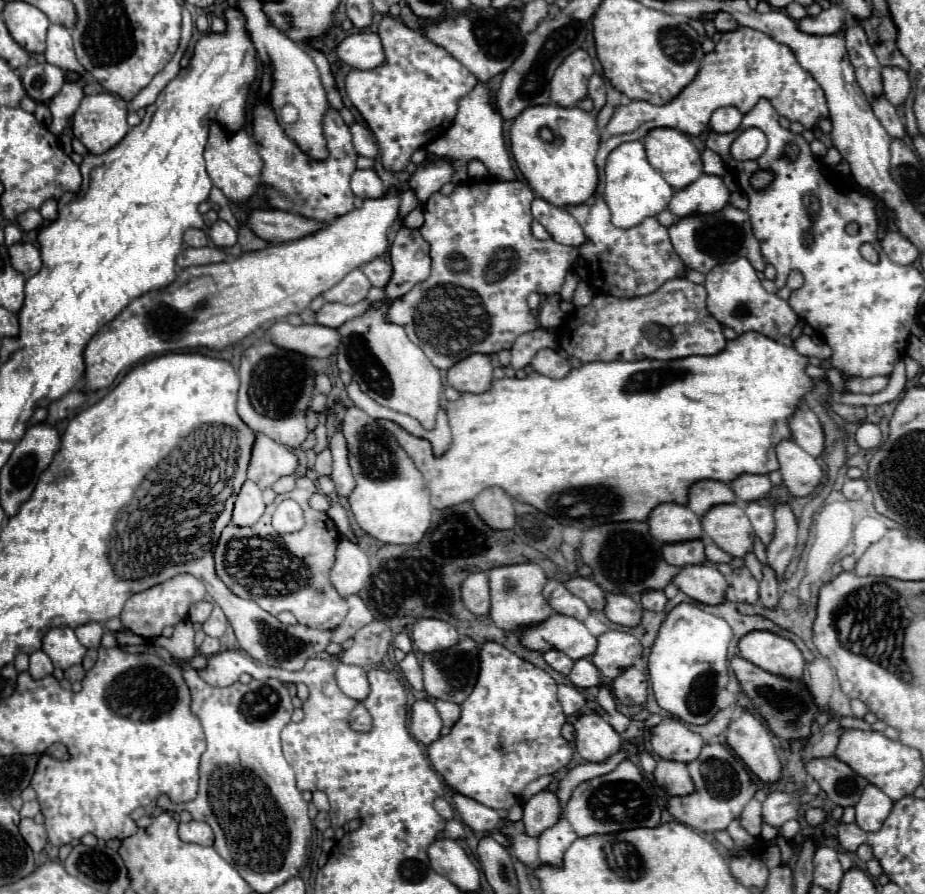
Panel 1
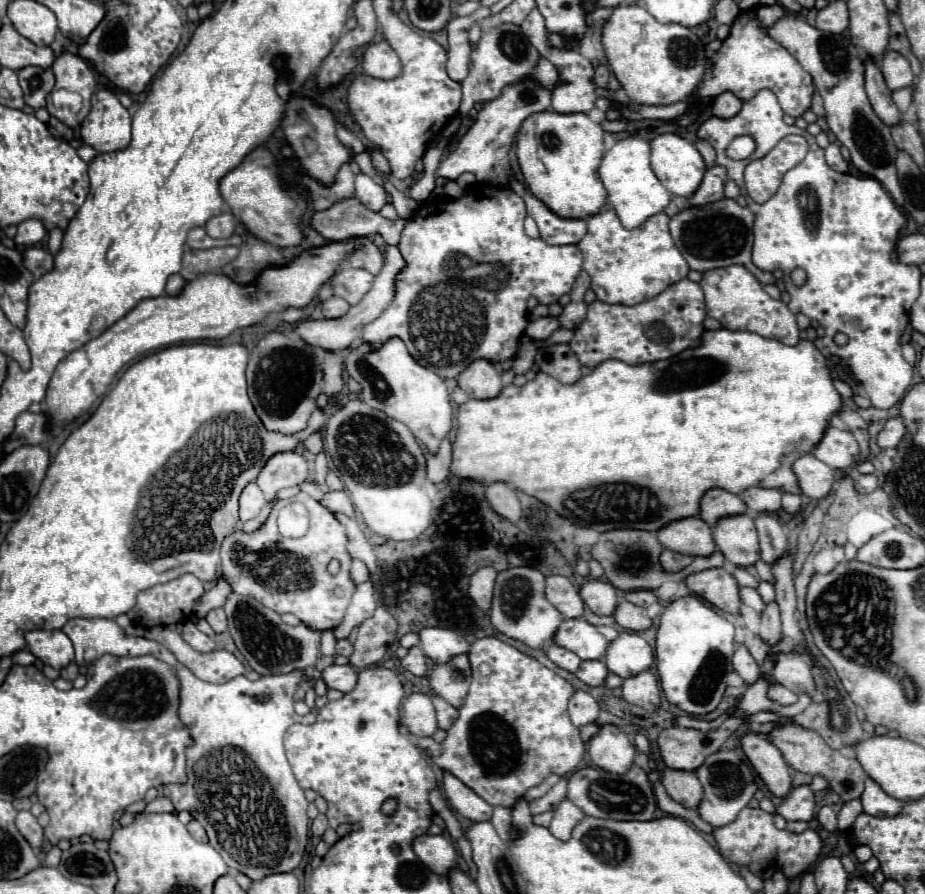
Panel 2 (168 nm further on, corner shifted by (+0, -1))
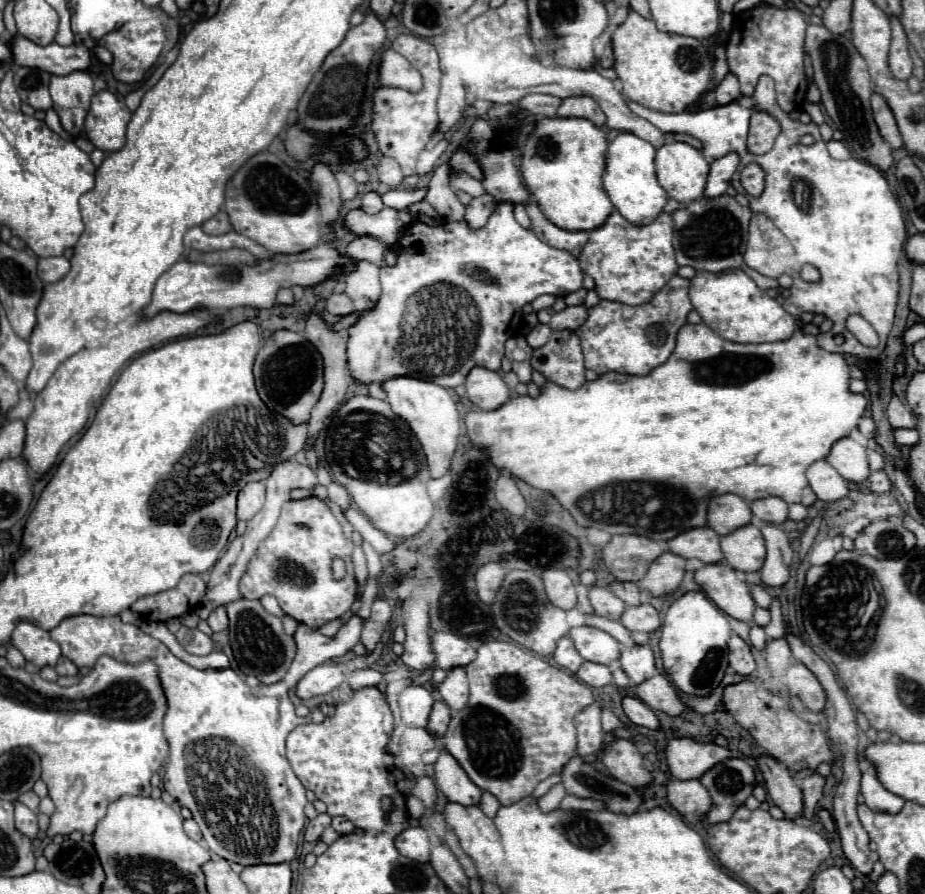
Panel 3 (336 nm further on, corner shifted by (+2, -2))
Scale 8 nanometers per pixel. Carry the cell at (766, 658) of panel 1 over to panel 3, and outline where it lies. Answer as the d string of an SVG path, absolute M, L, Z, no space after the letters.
M795 663L787 671L787 687L793 695L797 695L805 703L807 709L815 713L825 709L825 689L805 665Z

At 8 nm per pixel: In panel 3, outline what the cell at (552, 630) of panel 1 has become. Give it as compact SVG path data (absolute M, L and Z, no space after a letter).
M575 627L569 631L569 637L573 639L577 651L585 661L611 665L621 657L621 643L613 639L609 633L595 629L595 627Z

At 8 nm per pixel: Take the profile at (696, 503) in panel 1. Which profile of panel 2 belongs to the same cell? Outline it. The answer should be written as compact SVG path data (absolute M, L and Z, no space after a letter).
M711 488L701 498L699 516L709 526L715 526L715 522L723 516L733 516L733 514L743 514L743 512L747 512L745 502L737 494L731 494L721 488Z

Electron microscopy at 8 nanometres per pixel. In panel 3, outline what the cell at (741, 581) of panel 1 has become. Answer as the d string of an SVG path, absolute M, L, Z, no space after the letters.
M753 625L753 627L751 627L751 645L753 645L757 651L763 651L765 645L767 645L767 641L769 641L769 639L767 639L763 627Z

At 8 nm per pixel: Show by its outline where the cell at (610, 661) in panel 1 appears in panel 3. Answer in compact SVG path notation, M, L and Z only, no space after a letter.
M637 645L637 647L623 647L621 659L619 659L623 671L629 675L633 685L643 683L645 679L653 677L657 673L655 667L655 655L647 645Z

